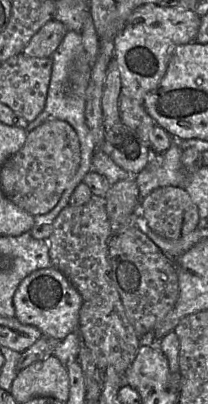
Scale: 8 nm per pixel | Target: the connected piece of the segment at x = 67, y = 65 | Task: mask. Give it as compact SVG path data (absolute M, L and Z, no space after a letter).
M68 31L51 57L53 59L53 67L45 108L34 121L29 122L28 127L25 129L27 132L30 132L44 122L54 119L67 121L78 135L81 158L75 175L69 181L57 205L46 214L34 216L34 222L37 225L53 224L59 213L66 206L69 206L69 199L73 191L77 185L83 181L85 175L91 170L92 158L95 153L94 139L85 119L86 91L91 78L92 68L83 46L81 33Z

